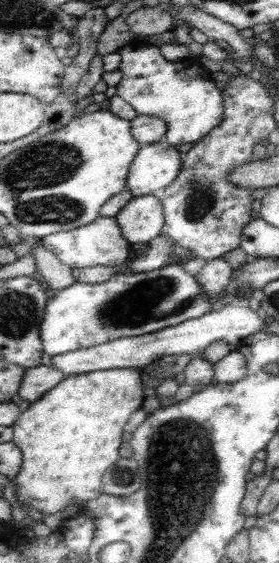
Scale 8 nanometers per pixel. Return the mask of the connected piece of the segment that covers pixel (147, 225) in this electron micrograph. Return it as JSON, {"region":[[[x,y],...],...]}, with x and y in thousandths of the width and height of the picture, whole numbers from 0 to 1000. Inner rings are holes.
{"region":[[[570,345],[477,350],[409,385],[430,414],[466,432],[538,432],[588,401],[588,378]]]}

